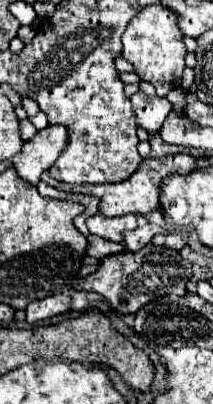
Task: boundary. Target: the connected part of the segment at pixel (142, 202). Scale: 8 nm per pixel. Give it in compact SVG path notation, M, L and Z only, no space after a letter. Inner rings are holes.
M173 154L173 156L165 156L165 158L149 158L139 166L139 172L135 172L135 176L119 182L119 184L61 184L59 180L55 180L53 176L49 176L47 172L47 184L59 190L67 190L67 192L81 192L81 194L93 194L101 198L101 206L99 212L103 216L123 216L123 214L147 214L153 210L161 210L159 204L159 190L161 184L167 176L171 174L179 174L179 170L195 170L197 158L189 156L189 154Z

